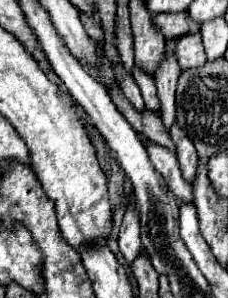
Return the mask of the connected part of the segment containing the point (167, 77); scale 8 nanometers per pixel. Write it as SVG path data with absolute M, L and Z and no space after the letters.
M166 41L166 59L162 59L160 67L154 71L156 77L156 87L158 87L158 97L160 97L160 117L164 121L164 127L170 129L176 117L176 105L174 105L174 93L176 93L176 83L180 77L182 69L178 65L176 53L174 53L174 41Z

